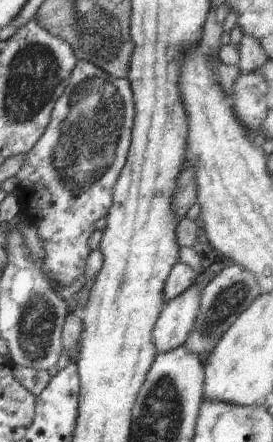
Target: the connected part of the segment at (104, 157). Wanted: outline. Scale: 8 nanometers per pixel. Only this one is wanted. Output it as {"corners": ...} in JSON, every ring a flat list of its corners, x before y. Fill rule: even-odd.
{"corners":[[77,60,72,70,69,86,54,104,51,118,40,139,24,159,17,172,17,198,19,211,26,221,38,229,46,257,43,273,61,286,71,286,85,272,87,257,91,252,88,238,95,231,95,223,109,215,113,202,113,187,126,163,134,125,134,101,126,78,117,78,99,68,95,63]]}

